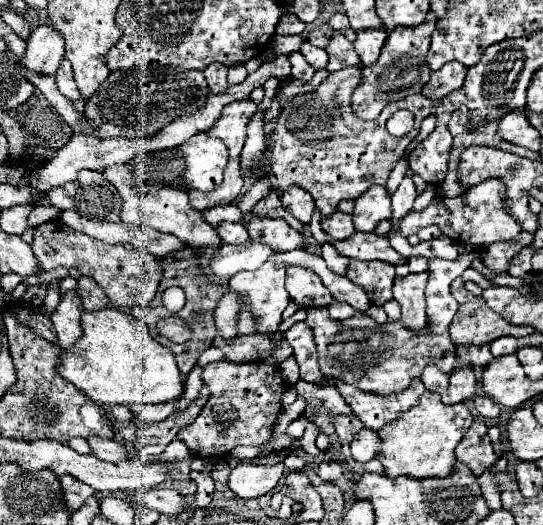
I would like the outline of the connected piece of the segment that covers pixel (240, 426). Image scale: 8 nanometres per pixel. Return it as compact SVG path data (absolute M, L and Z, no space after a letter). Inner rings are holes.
M213 362L203 368L203 382L211 390L211 398L197 420L177 432L177 438L201 458L221 458L233 446L263 446L269 442L273 424L281 412L281 396L287 390L279 368L269 362Z

